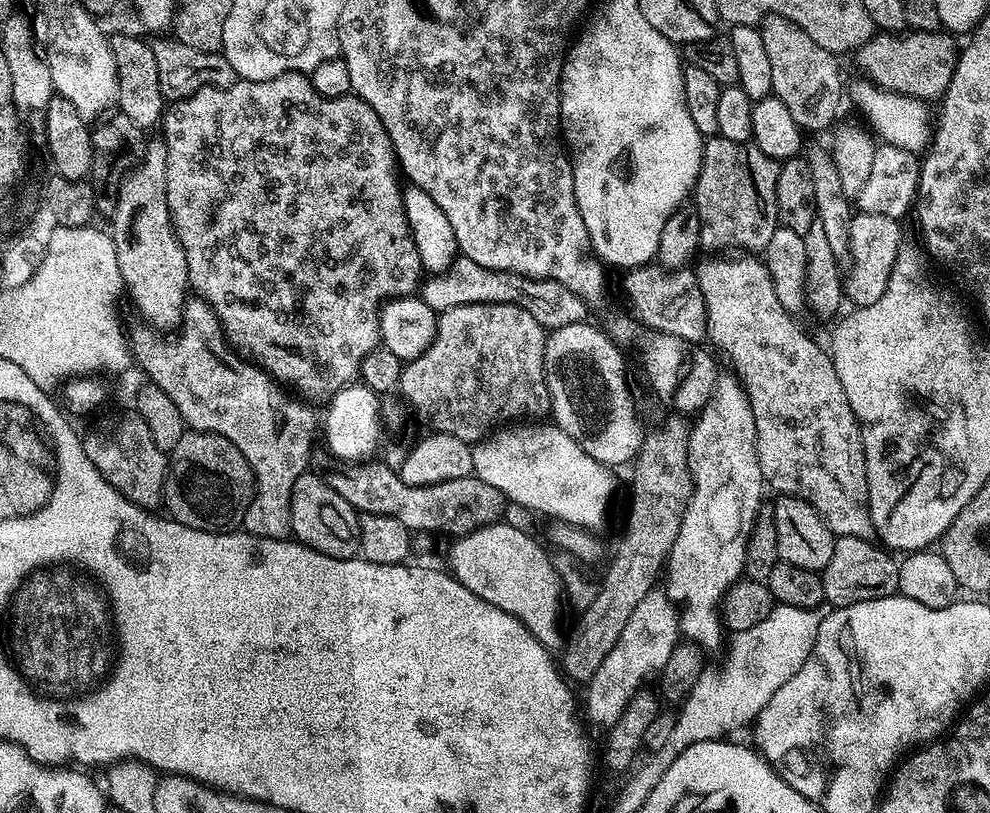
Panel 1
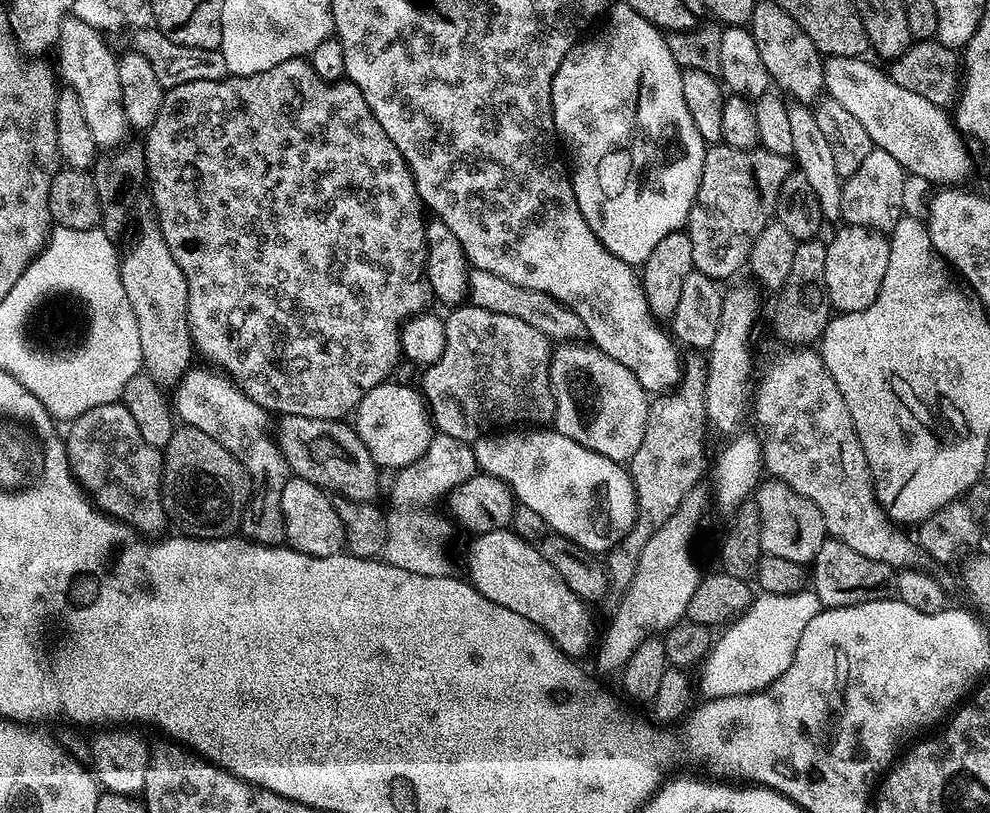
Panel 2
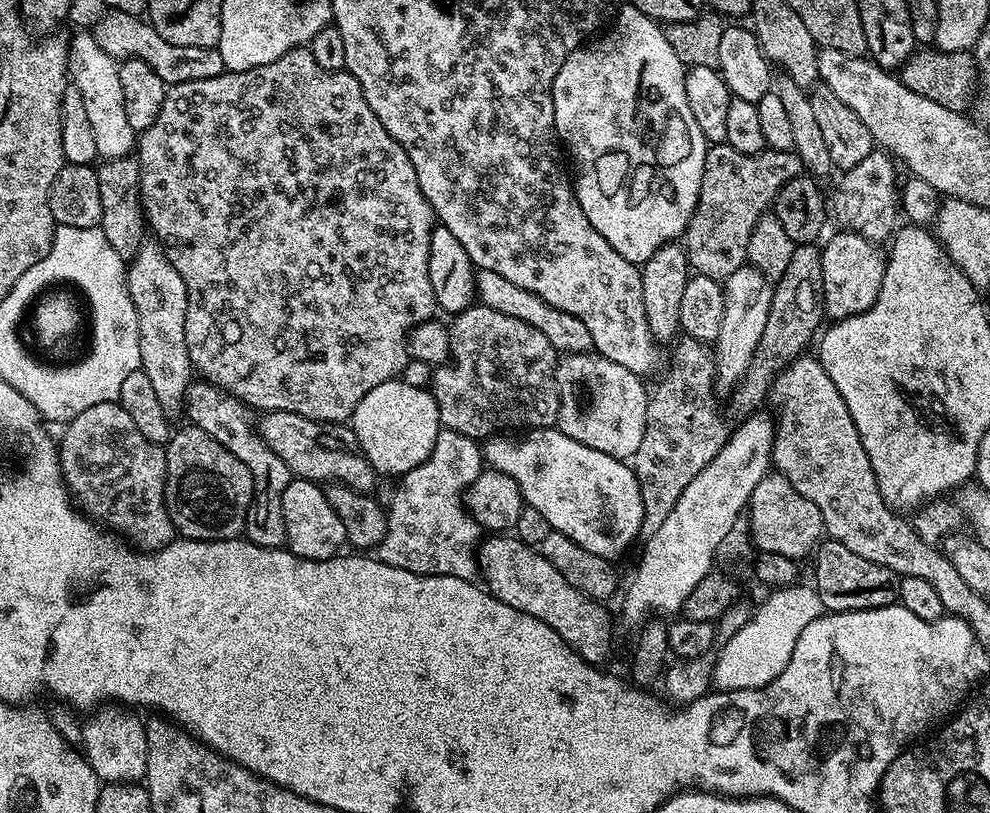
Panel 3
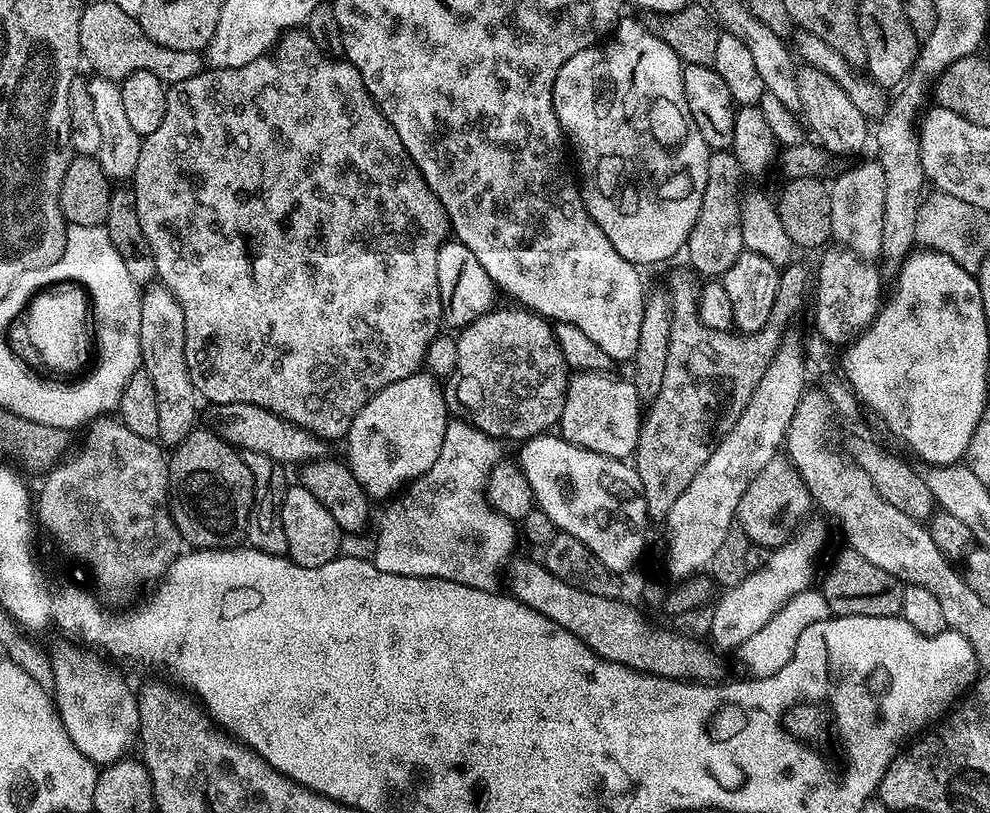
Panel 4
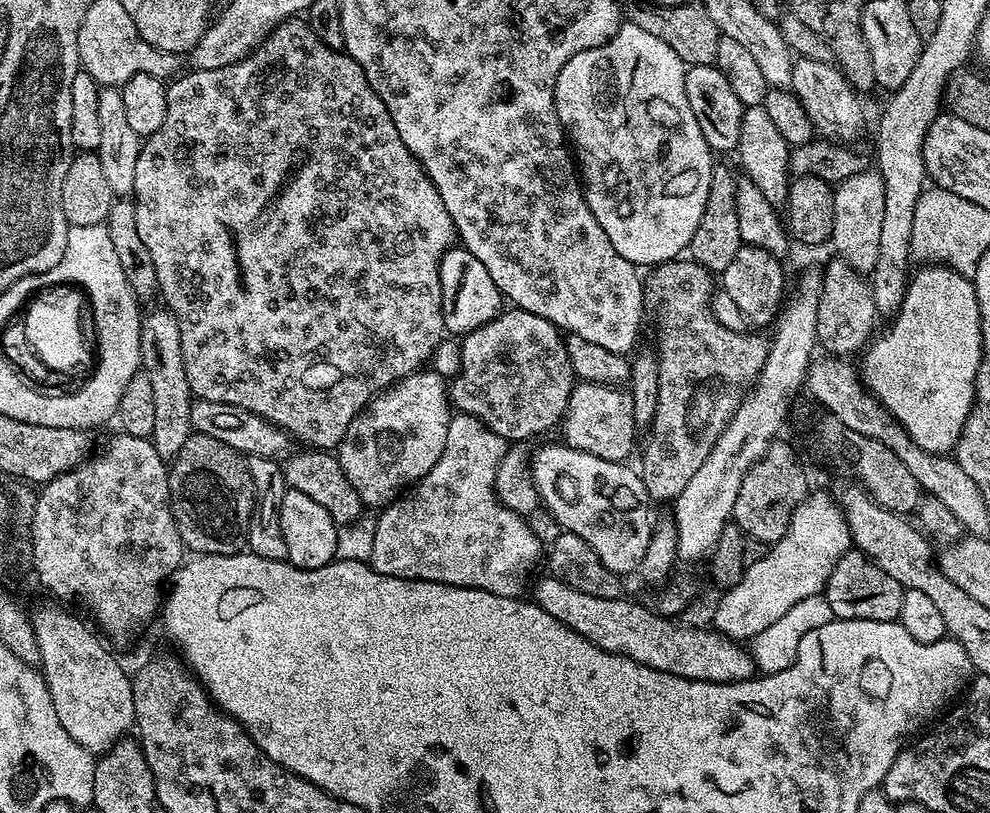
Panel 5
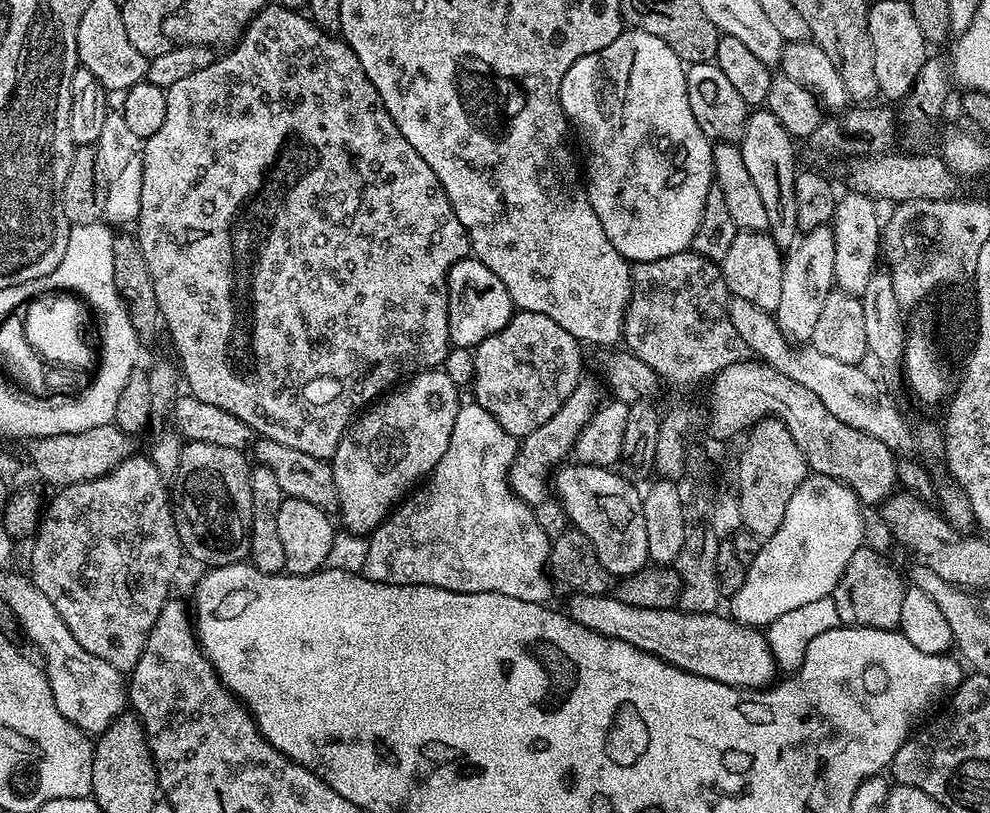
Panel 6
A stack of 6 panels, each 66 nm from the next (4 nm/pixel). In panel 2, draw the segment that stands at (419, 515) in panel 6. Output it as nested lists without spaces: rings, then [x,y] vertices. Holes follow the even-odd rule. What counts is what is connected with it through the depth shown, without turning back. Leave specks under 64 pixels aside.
[[[443,434],[433,435],[430,446],[426,446],[426,454],[395,473],[396,481],[392,484],[392,492],[396,495],[396,509],[387,513],[388,542],[383,559],[396,568],[410,570],[410,574],[453,575],[448,544],[439,540],[440,532],[432,528],[432,516],[424,508],[430,507],[435,500],[443,501],[449,492],[471,476],[477,475],[477,472],[476,454],[471,443]]]

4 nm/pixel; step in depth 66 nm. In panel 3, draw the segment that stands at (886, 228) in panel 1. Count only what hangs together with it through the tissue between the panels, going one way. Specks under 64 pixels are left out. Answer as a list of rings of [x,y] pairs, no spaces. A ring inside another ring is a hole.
[[[836,230],[832,237],[827,237],[828,245],[820,248],[822,258],[822,282],[824,283],[824,312],[832,315],[833,321],[845,320],[854,314],[868,312],[870,306],[878,298],[878,290],[882,290],[882,278],[884,277],[884,266],[886,263],[885,253],[880,253],[881,245],[874,240],[868,240],[864,236],[859,236],[856,232],[847,230]]]

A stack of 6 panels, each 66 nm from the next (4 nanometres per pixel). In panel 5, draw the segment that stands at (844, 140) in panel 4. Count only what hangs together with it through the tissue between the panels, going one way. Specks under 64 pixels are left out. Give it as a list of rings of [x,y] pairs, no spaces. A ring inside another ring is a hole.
[[[797,59],[792,65],[790,91],[802,102],[813,129],[818,130],[823,139],[833,142],[852,142],[852,139],[863,130],[864,108],[860,105],[861,97],[849,84],[839,67],[833,63]]]

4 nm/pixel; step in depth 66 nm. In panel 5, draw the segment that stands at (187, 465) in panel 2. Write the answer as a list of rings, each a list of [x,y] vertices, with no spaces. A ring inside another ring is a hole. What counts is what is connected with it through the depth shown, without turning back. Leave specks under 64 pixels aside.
[[[193,432],[190,438],[186,438],[182,450],[178,450],[176,457],[170,461],[168,493],[172,499],[172,513],[180,540],[189,553],[201,556],[229,556],[247,549],[250,518],[256,508],[254,482],[247,459],[230,446],[226,446],[226,442],[218,442],[218,438],[210,438],[201,432]]]

